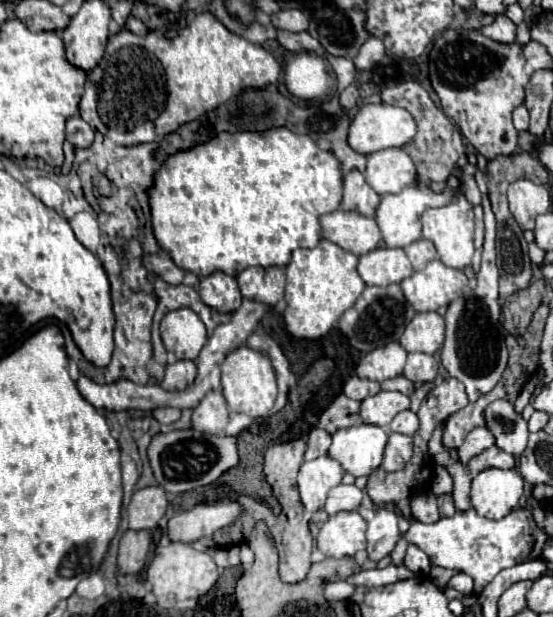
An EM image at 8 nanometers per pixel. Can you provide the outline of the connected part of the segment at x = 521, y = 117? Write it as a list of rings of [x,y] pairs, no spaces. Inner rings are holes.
[[[520,105],[520,107],[514,109],[512,119],[514,119],[514,127],[516,127],[518,131],[526,131],[526,129],[528,129],[528,119],[530,119],[530,117],[528,117],[528,111],[526,111],[524,105]]]

